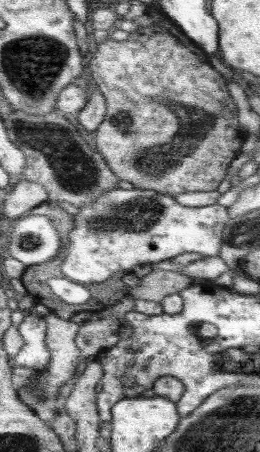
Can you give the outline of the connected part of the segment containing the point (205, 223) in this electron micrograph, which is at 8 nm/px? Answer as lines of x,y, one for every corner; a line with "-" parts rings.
115,188
104,194
89,206
80,209
74,216
73,228
68,232
65,248
68,255
60,266
63,275
80,284
104,282
115,272
130,272
132,266
154,264
175,258
184,252
196,252
204,257
216,257
221,248
222,229
229,222
228,207
214,204
188,208
174,201
174,197
157,192
156,190
132,190

